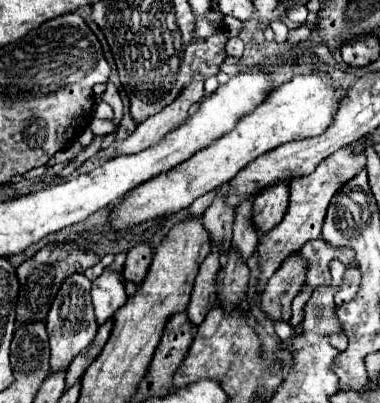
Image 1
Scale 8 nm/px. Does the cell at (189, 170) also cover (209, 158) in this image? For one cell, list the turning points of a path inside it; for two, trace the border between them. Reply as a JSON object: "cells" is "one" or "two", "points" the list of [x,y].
{"cells":"one","points":[[199,169]]}

